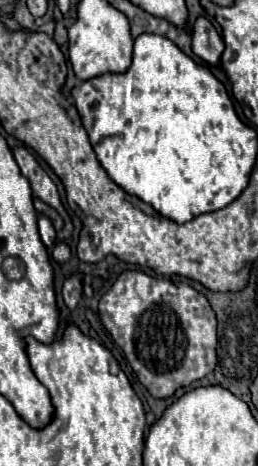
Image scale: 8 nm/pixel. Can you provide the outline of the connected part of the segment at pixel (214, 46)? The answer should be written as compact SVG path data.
M195 26L193 28L193 52L207 62L207 66L215 68L221 62L223 40L215 32L213 26Z

